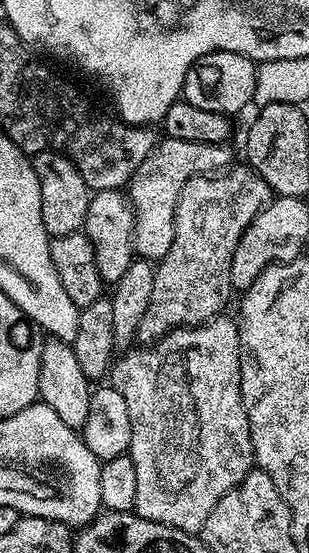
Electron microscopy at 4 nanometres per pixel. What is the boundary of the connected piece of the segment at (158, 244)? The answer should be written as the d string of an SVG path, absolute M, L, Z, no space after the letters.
M161 138L156 148L138 165L138 169L128 182L126 194L132 205L132 246L135 254L141 259L158 261L170 253L170 241L174 241L174 213L178 205L178 193L182 193L182 185L195 175L219 173L233 162L231 146L223 143L195 143L181 139Z

